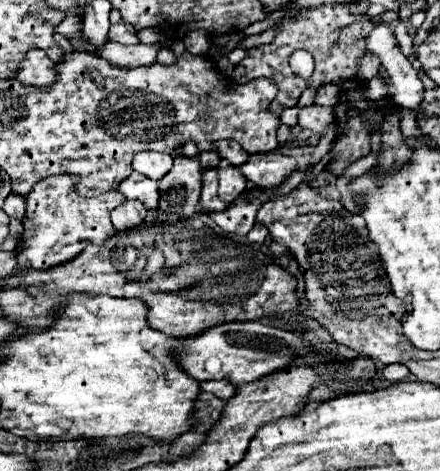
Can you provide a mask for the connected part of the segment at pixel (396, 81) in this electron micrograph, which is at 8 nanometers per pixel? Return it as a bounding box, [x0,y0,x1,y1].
[366,25,424,111]

